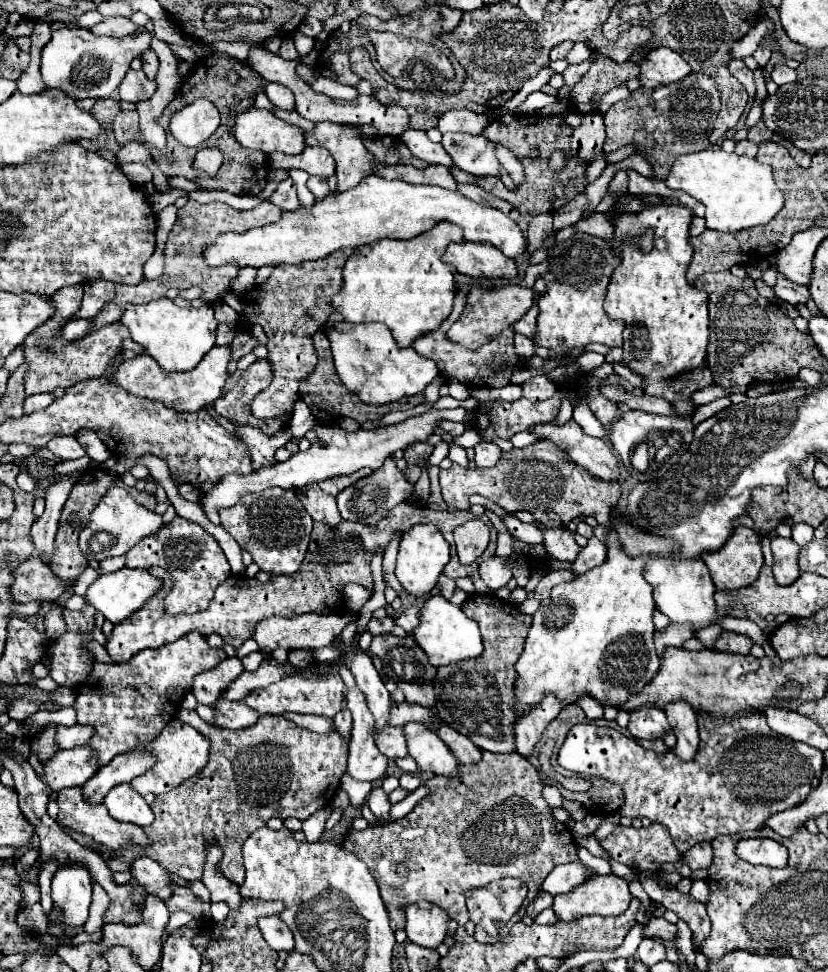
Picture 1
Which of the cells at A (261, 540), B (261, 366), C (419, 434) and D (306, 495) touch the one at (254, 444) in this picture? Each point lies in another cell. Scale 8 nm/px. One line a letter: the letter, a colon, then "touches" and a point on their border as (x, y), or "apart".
A: apart
B: touches (261, 429)
C: touches (266, 467)
D: apart

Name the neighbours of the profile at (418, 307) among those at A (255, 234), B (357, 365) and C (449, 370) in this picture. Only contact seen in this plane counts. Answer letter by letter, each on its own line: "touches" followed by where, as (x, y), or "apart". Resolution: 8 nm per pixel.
A: touches (417, 234)
B: touches (380, 323)
C: touches (440, 323)

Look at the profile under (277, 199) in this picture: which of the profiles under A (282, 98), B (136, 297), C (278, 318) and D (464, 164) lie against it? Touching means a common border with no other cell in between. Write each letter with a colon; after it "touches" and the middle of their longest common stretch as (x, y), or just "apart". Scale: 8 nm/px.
A: apart
B: touches (275, 205)
C: apart
D: apart

